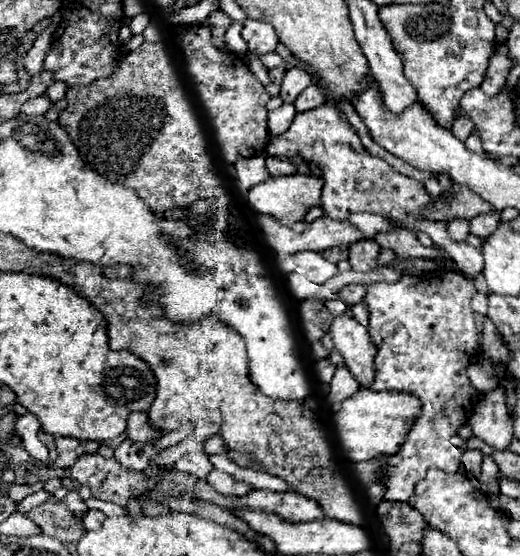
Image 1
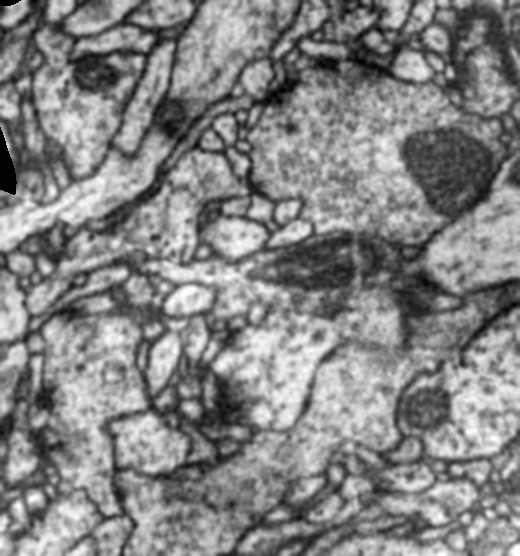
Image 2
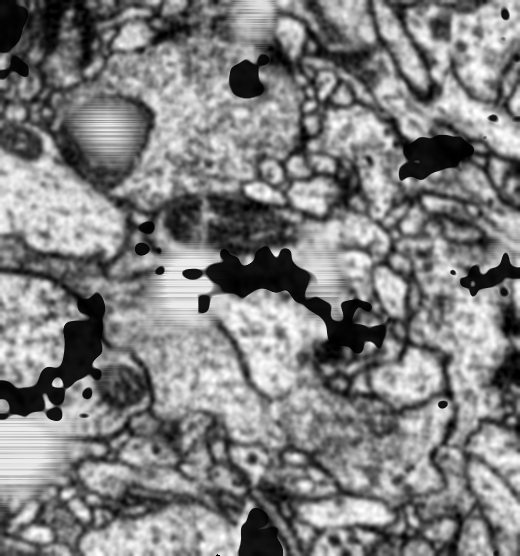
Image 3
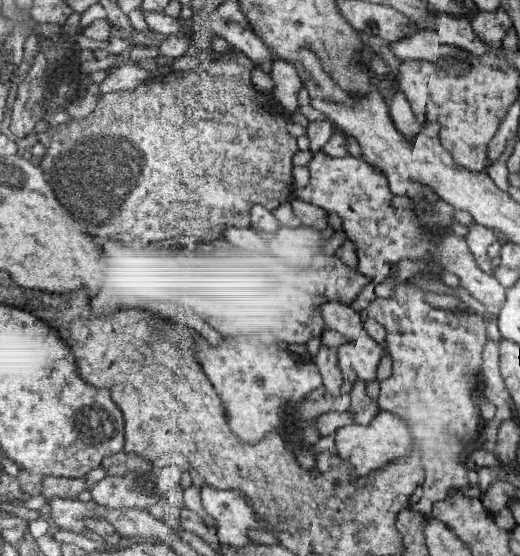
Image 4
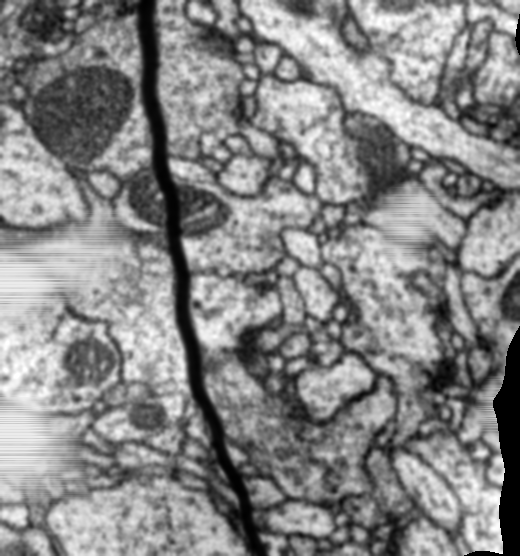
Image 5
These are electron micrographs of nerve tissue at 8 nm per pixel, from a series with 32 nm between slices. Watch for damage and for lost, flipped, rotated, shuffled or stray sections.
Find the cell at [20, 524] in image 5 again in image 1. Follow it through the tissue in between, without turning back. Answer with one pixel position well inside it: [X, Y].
[17, 525]

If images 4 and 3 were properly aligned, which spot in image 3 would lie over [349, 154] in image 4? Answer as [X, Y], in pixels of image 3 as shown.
[358, 101]

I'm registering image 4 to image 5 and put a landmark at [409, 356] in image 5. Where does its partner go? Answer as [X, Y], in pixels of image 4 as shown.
[442, 420]

